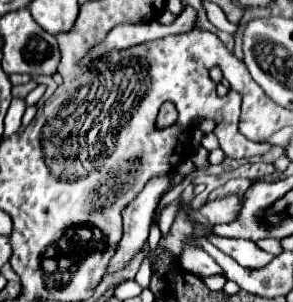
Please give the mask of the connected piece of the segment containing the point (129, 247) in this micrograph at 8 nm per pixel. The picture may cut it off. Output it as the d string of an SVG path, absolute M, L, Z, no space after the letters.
M161 176L157 180L151 180L143 188L143 192L137 196L137 200L133 200L133 204L129 204L129 208L125 208L123 238L117 246L115 256L109 260L105 274L115 274L115 272L123 270L143 250L143 246L149 238L149 226L151 226L157 202L159 202L161 194L165 192L165 188L169 186L169 178L171 176Z

